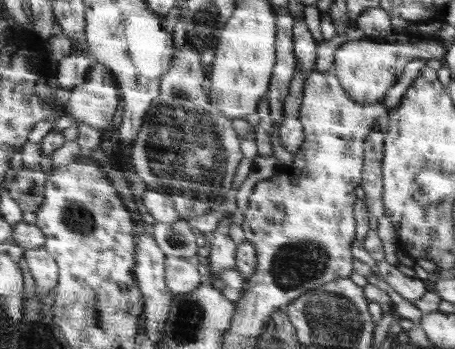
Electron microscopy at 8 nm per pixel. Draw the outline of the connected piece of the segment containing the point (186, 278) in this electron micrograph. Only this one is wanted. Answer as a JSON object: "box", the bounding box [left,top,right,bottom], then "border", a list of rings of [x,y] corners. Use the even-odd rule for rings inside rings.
{"box":[167,257,202,294],"border":[[[167,257],[168,286],[172,294],[188,294],[194,292],[202,283],[197,267],[188,264],[187,259]]]}

